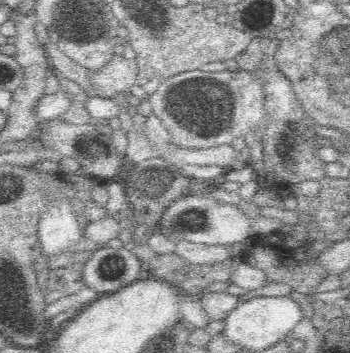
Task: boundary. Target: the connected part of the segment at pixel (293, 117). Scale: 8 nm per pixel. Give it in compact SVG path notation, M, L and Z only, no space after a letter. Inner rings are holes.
M253 37L247 49L235 57L238 69L249 71L262 79L264 91L267 91L267 111L263 130L263 164L260 166L258 179L262 184L262 174L272 173L276 183L299 183L312 179L325 181L326 163L318 159L316 146L320 136L315 133L316 124L301 111L301 105L291 83L278 68L274 55L279 40L271 37Z

